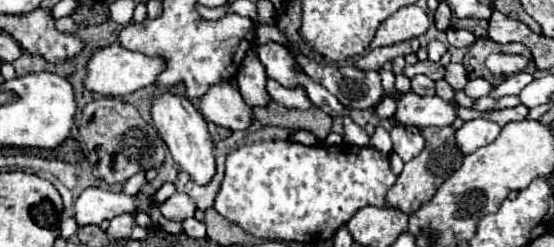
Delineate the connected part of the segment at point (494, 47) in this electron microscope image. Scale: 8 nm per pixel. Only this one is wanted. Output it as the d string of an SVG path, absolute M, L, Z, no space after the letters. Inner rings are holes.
M476 39L470 47L468 47L468 53L464 57L464 63L466 69L468 69L468 79L486 79L486 81L494 81L492 73L486 69L484 61L490 53L518 53L518 55L524 55L530 59L530 73L534 73L532 69L532 55L530 55L530 49L522 43L506 43L506 45L500 45L500 43L494 43L492 39Z

